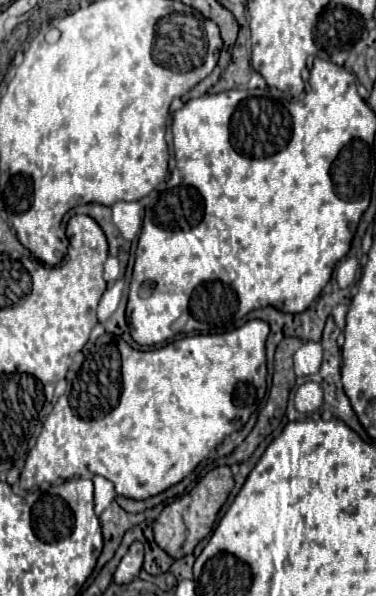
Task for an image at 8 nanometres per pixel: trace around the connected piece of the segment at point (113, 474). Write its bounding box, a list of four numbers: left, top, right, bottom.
[21,320,269,500]

